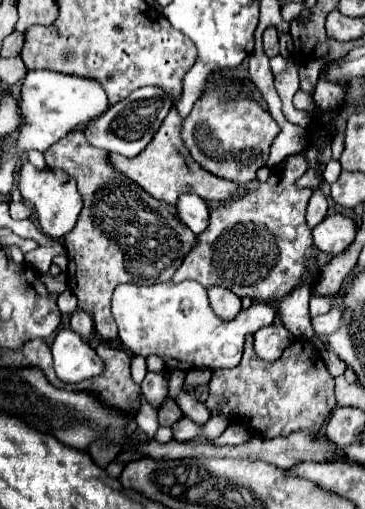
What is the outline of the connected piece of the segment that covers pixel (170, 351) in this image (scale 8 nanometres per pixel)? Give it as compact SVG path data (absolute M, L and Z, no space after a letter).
M185 280L181 284L167 282L155 286L137 286L137 284L121 284L115 288L111 298L111 312L119 326L119 338L123 346L133 354L157 354L165 360L167 368L231 368L237 366L243 354L245 336L249 332L257 332L261 326L273 324L275 308L267 302L253 302L249 308L243 308L237 318L221 320L209 306L207 290L193 280Z

